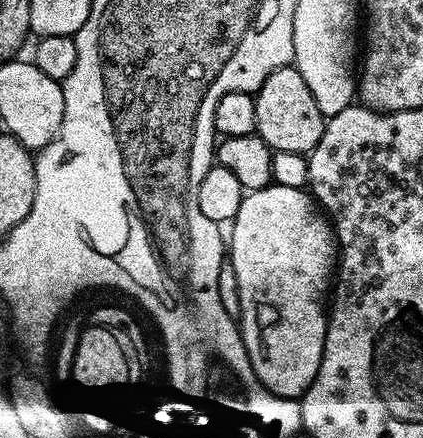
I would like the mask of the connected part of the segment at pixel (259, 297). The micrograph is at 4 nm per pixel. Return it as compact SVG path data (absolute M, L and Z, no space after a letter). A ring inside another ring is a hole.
M262 187L256 191L244 194L241 201L241 209L235 215L229 230L229 260L237 277L237 289L240 293L240 313L237 318L237 326L243 336L243 344L247 350L249 361L264 385L274 395L280 395L286 399L302 396L307 386L313 381L317 369L321 365L321 357L325 349L325 337L327 336L327 320L329 307L329 292L333 287L333 280L337 275L337 236L329 222L328 216L317 206L316 200L302 187Z

